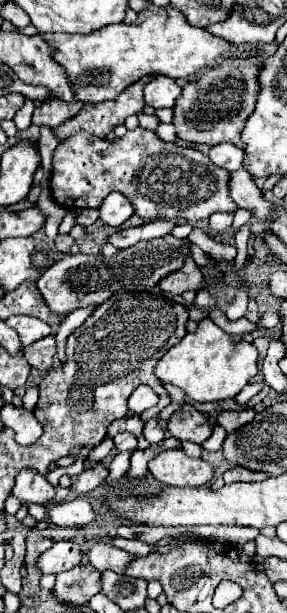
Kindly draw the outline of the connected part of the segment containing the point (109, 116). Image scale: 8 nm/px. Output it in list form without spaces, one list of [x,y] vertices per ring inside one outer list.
[[[143,76],[141,80],[131,84],[125,92],[121,92],[115,100],[99,102],[99,104],[85,104],[77,116],[73,116],[71,120],[55,128],[57,138],[65,140],[67,136],[83,132],[83,130],[105,138],[111,130],[123,124],[127,116],[143,112],[143,106],[145,106],[143,88],[149,80],[153,80],[153,76]]]

